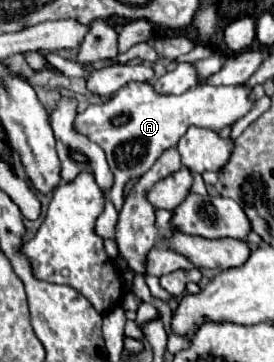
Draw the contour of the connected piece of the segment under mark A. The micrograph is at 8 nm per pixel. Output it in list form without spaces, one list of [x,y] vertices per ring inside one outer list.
[[[133,81],[121,87],[109,101],[101,105],[89,105],[75,117],[73,127],[77,133],[89,137],[105,151],[109,167],[115,171],[115,185],[109,191],[109,199],[119,211],[123,207],[123,187],[131,177],[149,171],[155,159],[165,149],[173,147],[191,125],[213,131],[221,131],[223,127],[233,125],[253,107],[253,101],[247,99],[249,93],[251,89],[243,85],[213,87],[199,83],[183,95],[159,95],[149,83]]]

